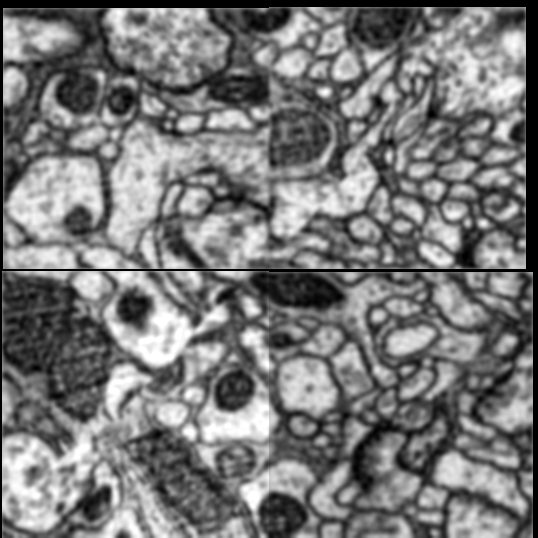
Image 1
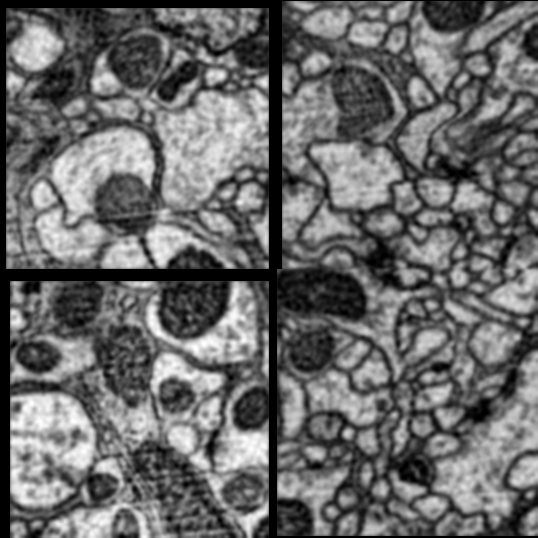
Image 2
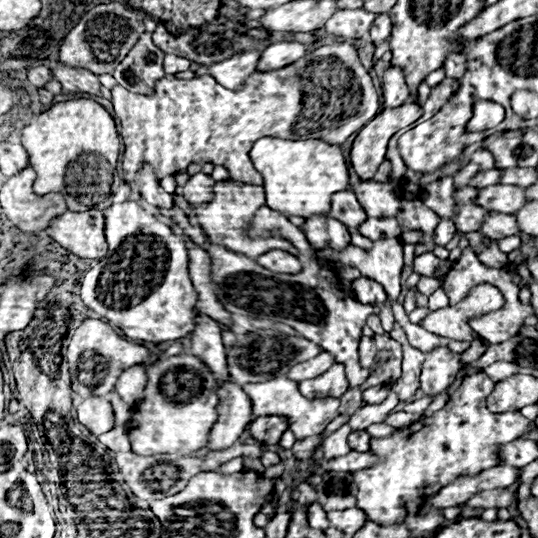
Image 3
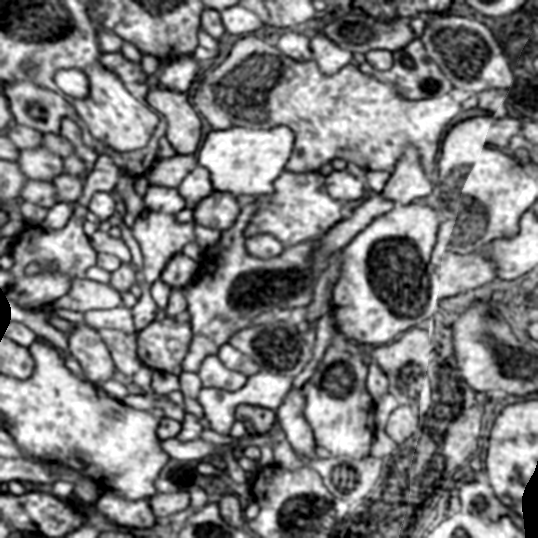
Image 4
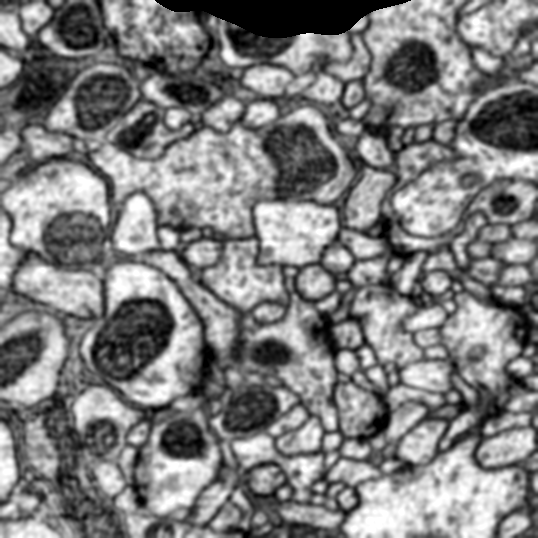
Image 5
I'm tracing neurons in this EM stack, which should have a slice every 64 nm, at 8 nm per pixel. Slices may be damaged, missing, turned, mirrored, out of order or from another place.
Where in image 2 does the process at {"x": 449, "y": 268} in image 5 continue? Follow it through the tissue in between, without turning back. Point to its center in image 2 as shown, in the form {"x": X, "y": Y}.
{"x": 486, "y": 169}

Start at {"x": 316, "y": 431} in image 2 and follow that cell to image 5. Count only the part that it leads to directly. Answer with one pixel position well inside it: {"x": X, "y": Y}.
{"x": 264, "y": 480}

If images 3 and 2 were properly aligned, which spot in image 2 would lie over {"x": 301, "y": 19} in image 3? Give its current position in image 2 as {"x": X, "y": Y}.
{"x": 326, "y": 27}

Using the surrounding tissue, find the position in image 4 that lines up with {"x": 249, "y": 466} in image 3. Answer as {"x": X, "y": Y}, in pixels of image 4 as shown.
{"x": 272, "y": 459}

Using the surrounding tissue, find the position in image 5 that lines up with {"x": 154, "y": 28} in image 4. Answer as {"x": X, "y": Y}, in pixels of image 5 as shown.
{"x": 403, "y": 112}

